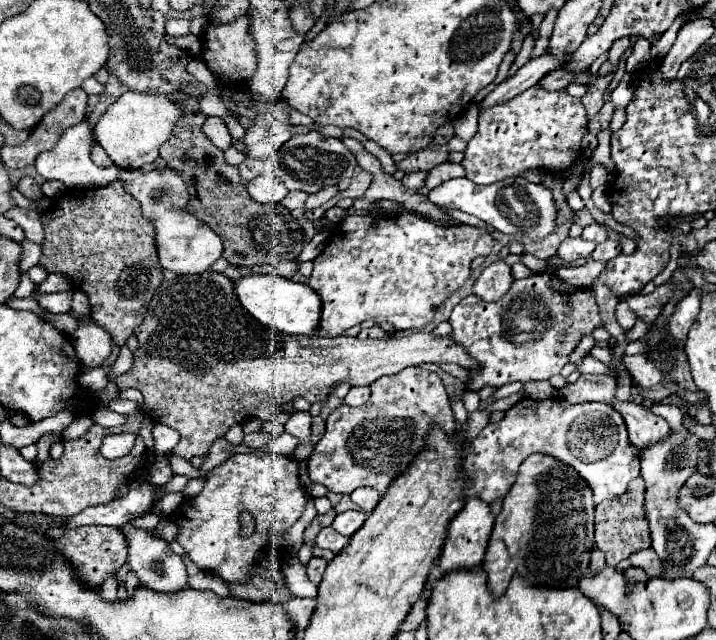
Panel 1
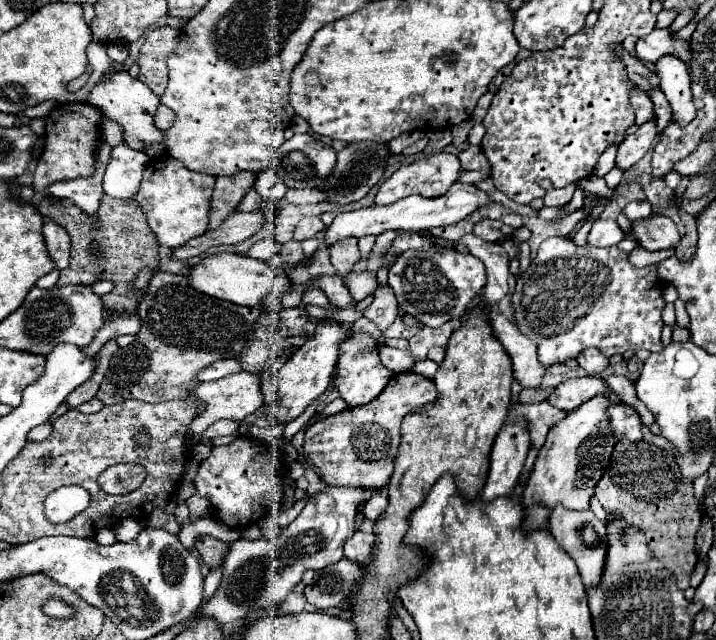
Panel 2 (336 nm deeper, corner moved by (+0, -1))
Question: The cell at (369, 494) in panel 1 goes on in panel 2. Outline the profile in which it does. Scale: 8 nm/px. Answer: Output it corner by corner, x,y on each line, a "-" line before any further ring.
382,491
382,493
376,493
370,501
368,501
368,505
364,505
364,515
366,515
366,519
372,519
372,521
376,521
384,511
386,511
386,505
388,505
388,497
386,497
386,491

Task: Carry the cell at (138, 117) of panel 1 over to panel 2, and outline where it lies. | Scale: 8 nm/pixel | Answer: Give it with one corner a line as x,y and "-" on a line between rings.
114,71
112,75
100,79
88,93
88,103
100,107
104,117
124,127
124,139
128,145
132,145
132,149
142,149
144,143
164,141
164,133
154,127
154,113
160,105
158,97
150,91
148,85
144,85
140,79
132,79
126,71

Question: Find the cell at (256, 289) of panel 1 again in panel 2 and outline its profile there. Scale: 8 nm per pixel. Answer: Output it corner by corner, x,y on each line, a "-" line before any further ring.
216,253
202,259
188,273
188,281
190,281
190,287
194,287
204,295
230,301
236,305
246,305
246,307
258,307
262,305
266,293
272,293
272,291
286,293
286,289
290,287
286,273
282,273
280,269
272,269
264,261
246,257
246,255
236,255
236,253

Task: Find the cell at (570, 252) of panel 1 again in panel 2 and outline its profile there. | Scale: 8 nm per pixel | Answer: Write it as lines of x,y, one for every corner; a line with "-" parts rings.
596,219
590,235
588,235
588,243
590,245
598,245
598,247
610,247
610,245
618,245
624,239
622,229
618,227
616,221
606,221
606,219

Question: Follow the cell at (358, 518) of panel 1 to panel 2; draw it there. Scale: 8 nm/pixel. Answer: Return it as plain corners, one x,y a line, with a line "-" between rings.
358,531
344,545
344,557
354,561
354,563
358,563
358,565
368,565
372,561
372,555
374,555
374,545
376,545
376,537
374,535

